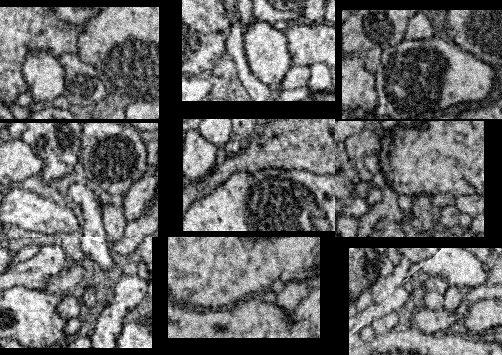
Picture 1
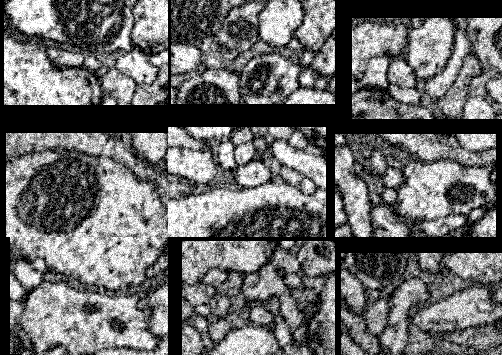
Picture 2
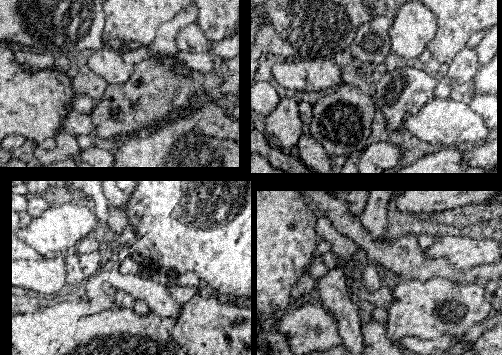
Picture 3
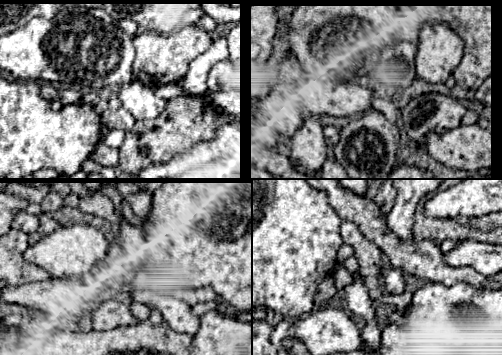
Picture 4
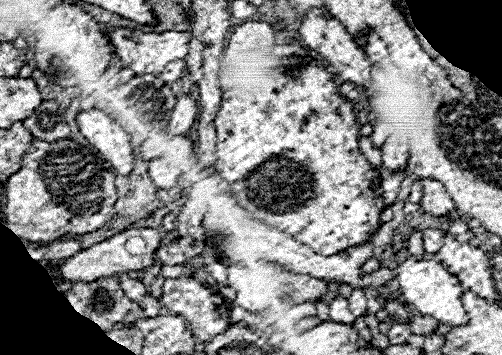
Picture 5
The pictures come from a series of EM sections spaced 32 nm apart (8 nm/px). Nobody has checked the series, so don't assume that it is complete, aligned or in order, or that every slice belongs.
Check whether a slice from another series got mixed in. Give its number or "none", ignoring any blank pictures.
none

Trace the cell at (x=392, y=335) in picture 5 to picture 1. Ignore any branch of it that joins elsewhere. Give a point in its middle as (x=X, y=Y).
(x=450, y=216)

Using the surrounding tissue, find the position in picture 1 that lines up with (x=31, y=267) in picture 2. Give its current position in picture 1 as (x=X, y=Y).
(x=284, y=289)

